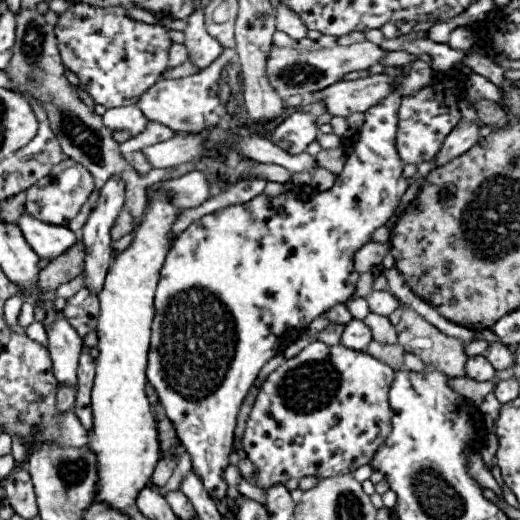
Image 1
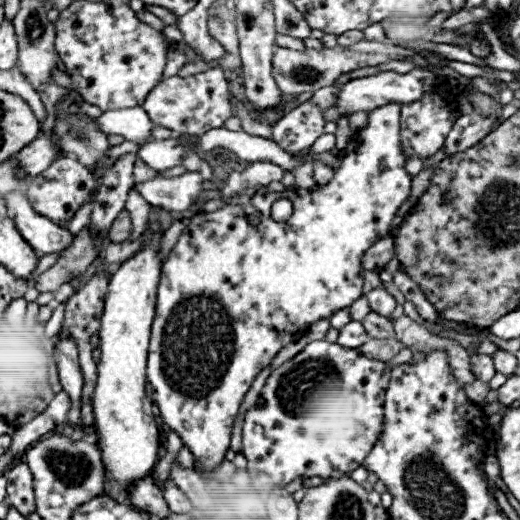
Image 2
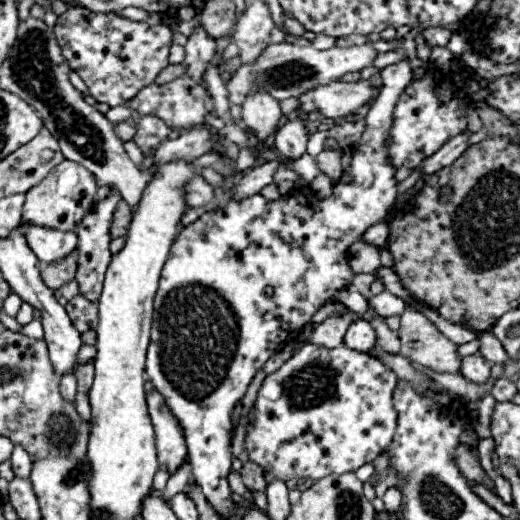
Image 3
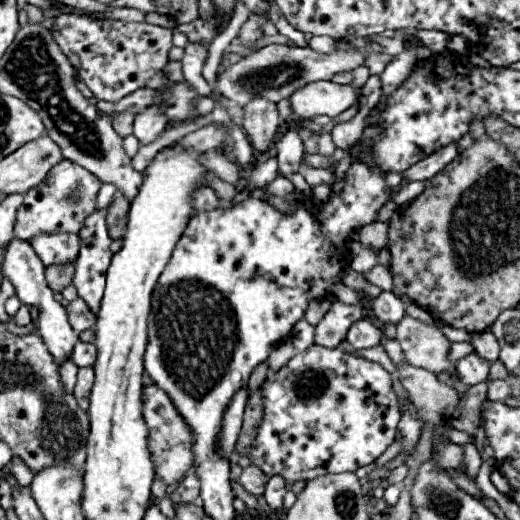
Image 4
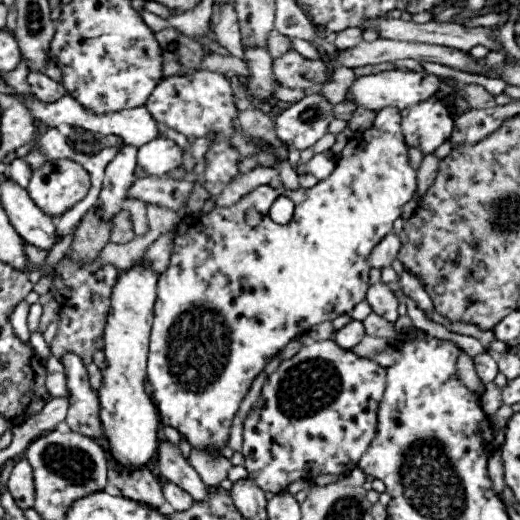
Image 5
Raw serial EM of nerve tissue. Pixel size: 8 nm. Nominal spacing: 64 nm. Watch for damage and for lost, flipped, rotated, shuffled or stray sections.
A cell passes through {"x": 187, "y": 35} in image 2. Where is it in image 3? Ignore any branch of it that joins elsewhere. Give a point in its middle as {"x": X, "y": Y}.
{"x": 199, "y": 49}

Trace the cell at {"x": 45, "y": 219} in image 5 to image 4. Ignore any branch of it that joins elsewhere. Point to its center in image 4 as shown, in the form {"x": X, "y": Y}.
{"x": 52, "y": 250}

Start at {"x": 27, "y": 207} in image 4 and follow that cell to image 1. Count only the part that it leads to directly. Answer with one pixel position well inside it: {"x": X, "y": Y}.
{"x": 55, "y": 200}

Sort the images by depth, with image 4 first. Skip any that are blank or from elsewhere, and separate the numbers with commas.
4, 3, 1, 2, 5

